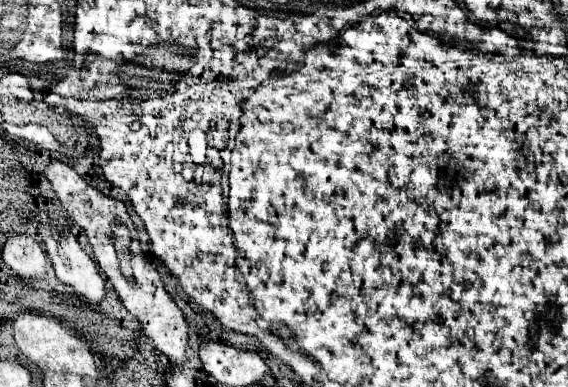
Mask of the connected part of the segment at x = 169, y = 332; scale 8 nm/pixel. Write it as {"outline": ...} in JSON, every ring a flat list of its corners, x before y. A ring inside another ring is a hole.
{"outline":[[52,159,46,165,46,179,50,181,52,189,56,191,58,199,60,199,66,213,70,215,72,223,78,225,86,233,88,243,92,245,94,257,96,257,100,269,112,281,112,287,120,295,124,307,140,321,142,329,146,331,146,337,150,337,152,343,156,345,156,349,160,353,164,353,170,361,178,361,178,365,186,363,190,359,188,357,188,339,190,339,188,323,178,307,172,309,174,301,172,301,170,293,164,289,164,283,158,277,156,269,152,267,148,257,142,253,139,238,148,236,146,230,134,226,132,219,130,219,130,213,122,201,112,199,112,197,104,195,102,191,98,191,96,187,88,185,88,181,84,177,80,177,70,165,66,165,58,159],[114,221,124,223,128,229,118,222,114,223],[164,305,170,305,170,309,162,309]]}

